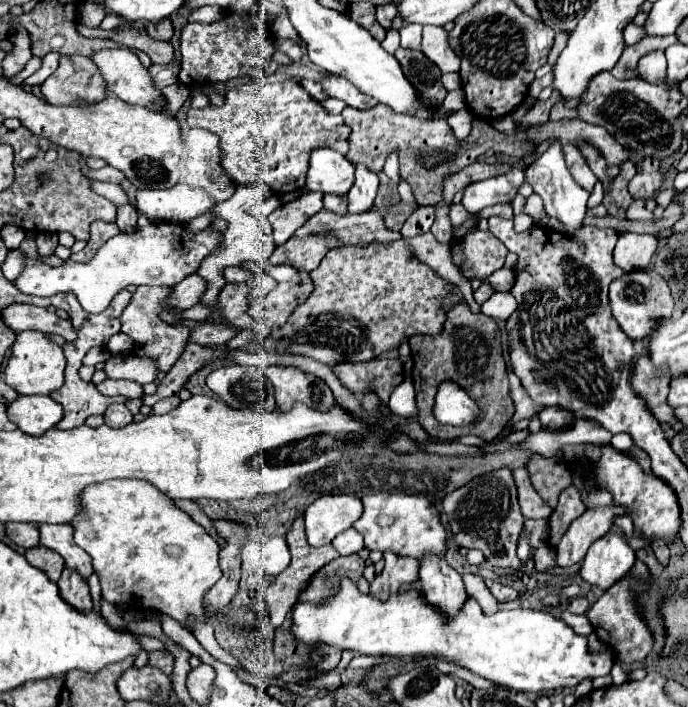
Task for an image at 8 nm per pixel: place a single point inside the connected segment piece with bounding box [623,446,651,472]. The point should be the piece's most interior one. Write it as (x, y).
(637, 454)

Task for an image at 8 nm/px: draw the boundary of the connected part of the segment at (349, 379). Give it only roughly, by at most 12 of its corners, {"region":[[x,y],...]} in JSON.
{"region":[[399,360],[333,366],[355,394],[373,392],[383,404],[403,380]]}

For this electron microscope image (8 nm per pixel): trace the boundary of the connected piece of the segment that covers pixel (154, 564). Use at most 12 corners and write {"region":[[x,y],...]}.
{"region":[[97,482],[71,520],[103,598],[203,622],[219,546],[151,482]]}

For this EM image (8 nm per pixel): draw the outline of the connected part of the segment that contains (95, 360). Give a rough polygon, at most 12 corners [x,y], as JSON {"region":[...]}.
{"region":[[93,348],[83,364],[99,364],[109,360],[105,348]]}

